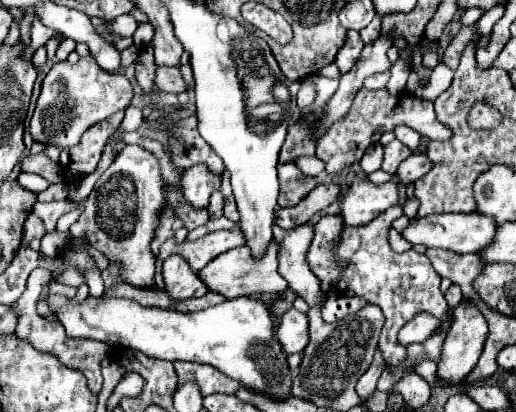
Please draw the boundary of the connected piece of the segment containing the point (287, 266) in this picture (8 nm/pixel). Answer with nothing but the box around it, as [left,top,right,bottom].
[273,223,327,307]

